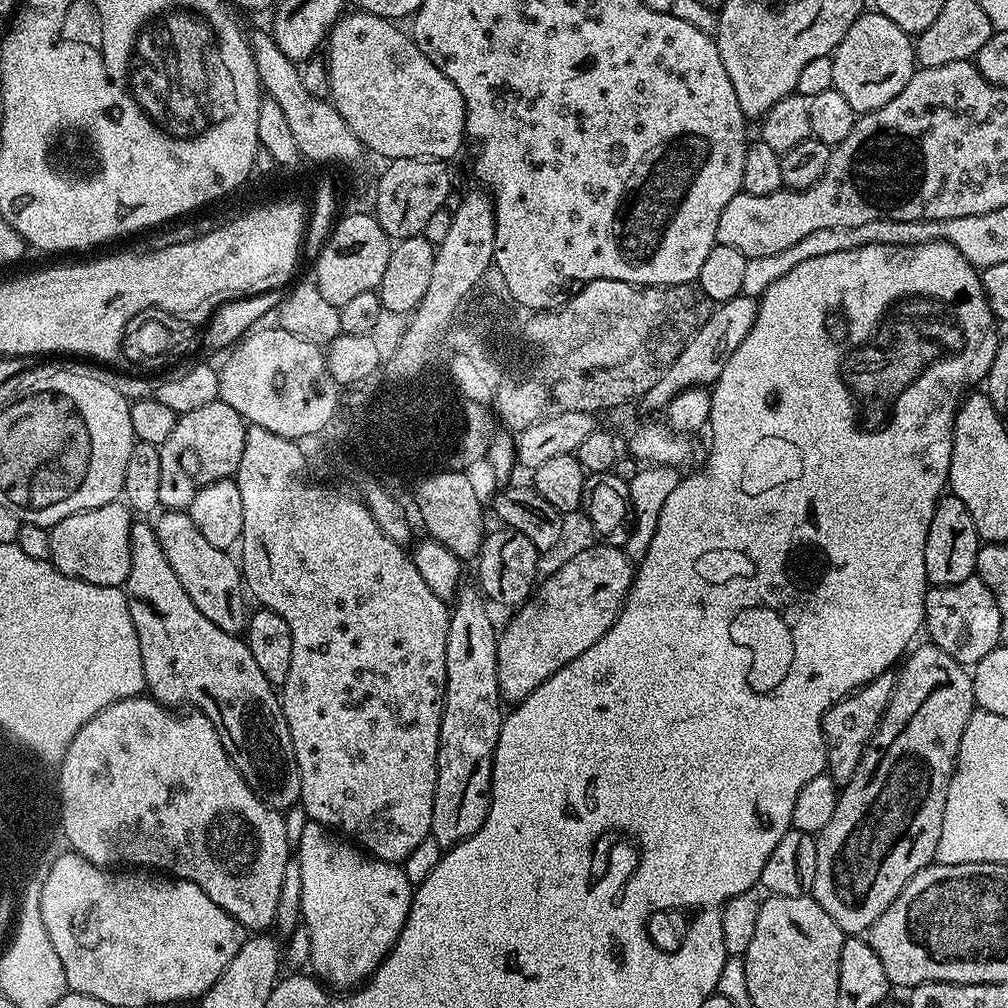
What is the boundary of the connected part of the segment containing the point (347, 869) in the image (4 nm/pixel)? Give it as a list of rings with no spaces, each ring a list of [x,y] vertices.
[[[308,820],[303,827],[302,838],[294,846],[294,859],[302,866],[302,924],[310,934],[310,958],[308,959],[311,971],[317,980],[325,985],[337,984],[337,989],[352,990],[364,983],[369,976],[376,973],[380,963],[388,956],[388,951],[394,946],[394,942],[402,934],[402,926],[406,926],[406,918],[410,914],[412,905],[413,884],[406,878],[403,867],[400,864],[391,864],[389,860],[378,860],[375,856],[353,846],[347,839],[341,838],[335,831],[329,830],[317,820]]]

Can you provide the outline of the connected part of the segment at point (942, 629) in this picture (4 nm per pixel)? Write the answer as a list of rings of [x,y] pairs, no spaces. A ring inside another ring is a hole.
[[[975,574],[966,578],[966,582],[929,587],[924,599],[924,624],[926,632],[928,628],[927,639],[965,666],[974,666],[986,658],[990,650],[999,648],[1002,644],[1002,618],[998,602],[990,586],[986,586],[986,582],[982,582]]]

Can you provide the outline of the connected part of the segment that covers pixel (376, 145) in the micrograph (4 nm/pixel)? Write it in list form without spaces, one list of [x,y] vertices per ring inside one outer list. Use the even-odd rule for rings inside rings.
[[[353,11],[349,14],[341,15],[336,25],[332,27],[332,31],[328,33],[326,41],[326,52],[328,48],[328,56],[326,55],[326,63],[328,73],[330,74],[330,90],[332,91],[330,100],[336,105],[338,114],[342,114],[342,118],[354,130],[354,134],[363,143],[365,149],[369,153],[377,152],[378,155],[384,156],[385,161],[401,160],[402,158],[418,158],[419,160],[442,160],[451,161],[451,156],[459,150],[463,144],[466,144],[466,133],[464,131],[464,99],[458,90],[458,86],[454,86],[454,82],[450,82],[450,78],[446,78],[446,74],[442,74],[442,70],[438,70],[438,66],[434,66],[434,62],[430,62],[430,58],[426,58],[426,54],[422,54],[422,50],[418,50],[418,46],[413,42],[411,35],[407,31],[404,32],[393,21],[386,16],[375,16],[369,12]]]

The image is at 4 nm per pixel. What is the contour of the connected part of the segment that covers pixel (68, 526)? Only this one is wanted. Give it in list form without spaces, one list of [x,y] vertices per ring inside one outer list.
[[[127,503],[91,508],[62,518],[50,529],[50,562],[62,574],[98,586],[119,588],[130,574],[130,534],[134,513]]]

